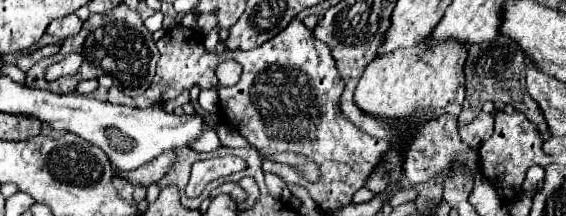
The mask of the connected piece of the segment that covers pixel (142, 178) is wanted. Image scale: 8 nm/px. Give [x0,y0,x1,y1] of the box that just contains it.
[114,151,176,185]

